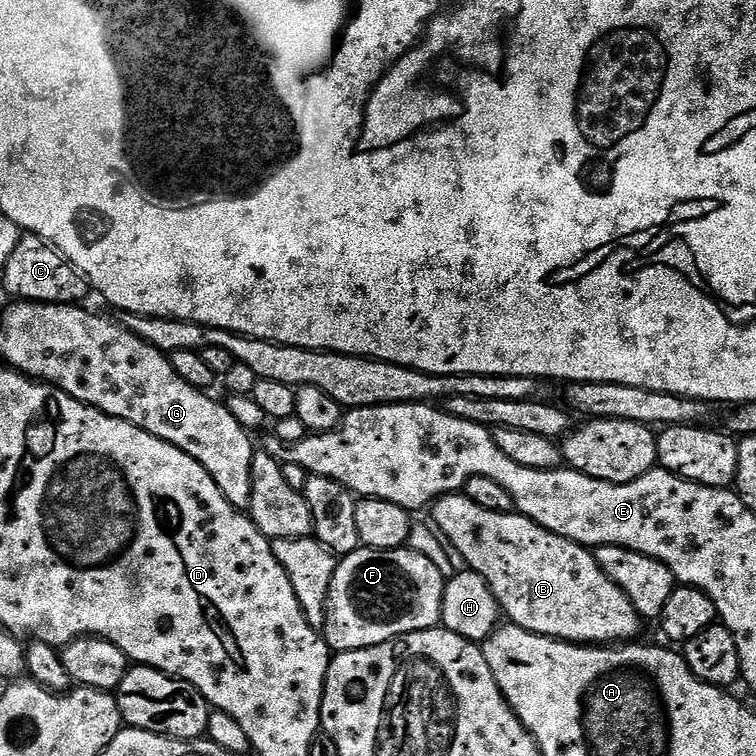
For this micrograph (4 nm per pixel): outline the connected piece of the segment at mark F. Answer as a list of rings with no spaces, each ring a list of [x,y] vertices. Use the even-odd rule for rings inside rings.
[[[362,546],[358,551],[343,557],[336,565],[326,602],[322,629],[324,640],[333,653],[353,652],[370,646],[378,646],[382,642],[405,636],[411,632],[435,628],[441,623],[445,583],[445,573],[440,572],[438,566],[430,562],[430,558],[413,552],[407,546],[390,550]]]

